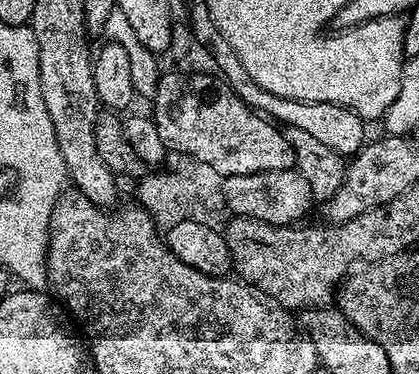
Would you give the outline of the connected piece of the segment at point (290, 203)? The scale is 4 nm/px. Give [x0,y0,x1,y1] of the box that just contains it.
[222,169,313,226]

